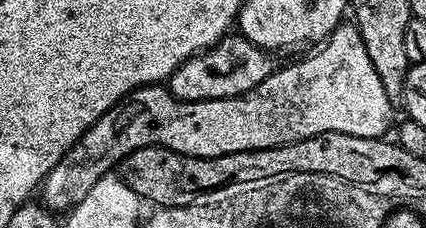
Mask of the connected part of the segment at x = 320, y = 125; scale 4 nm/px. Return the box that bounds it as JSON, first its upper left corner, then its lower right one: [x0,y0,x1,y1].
[40,19,395,211]

